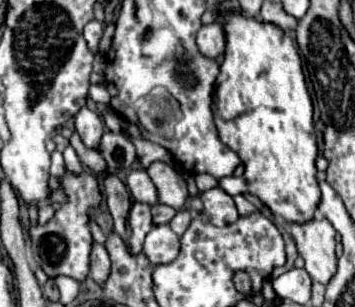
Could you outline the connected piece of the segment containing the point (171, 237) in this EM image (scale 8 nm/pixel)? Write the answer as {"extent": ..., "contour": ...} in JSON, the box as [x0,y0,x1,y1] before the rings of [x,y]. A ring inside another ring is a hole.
{"extent":[142,224,180,268],"contour":[[[168,224],[154,226],[144,240],[142,252],[150,260],[150,264],[156,268],[160,264],[172,262],[180,252],[180,238],[170,230]]]}

